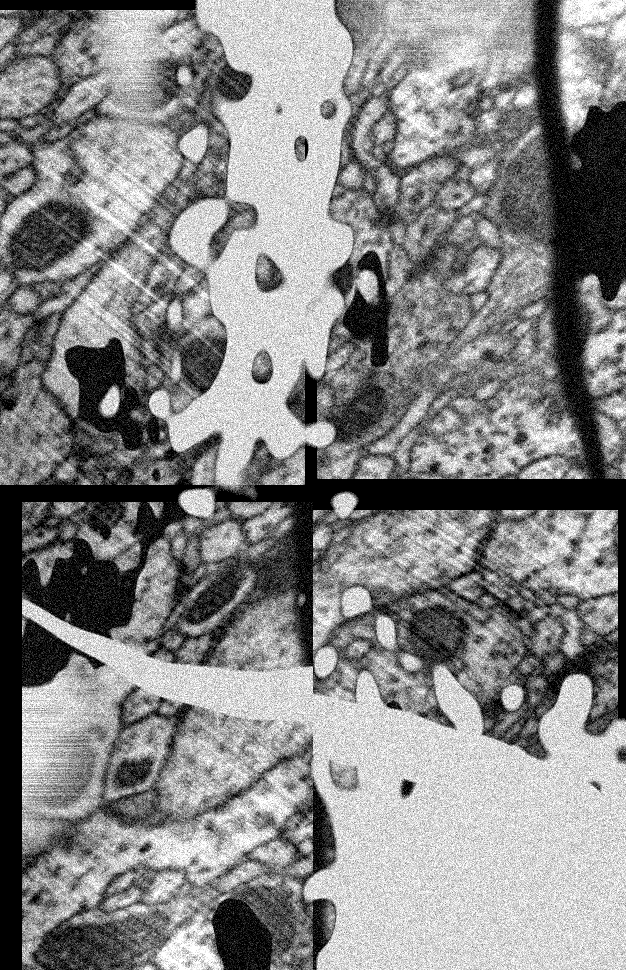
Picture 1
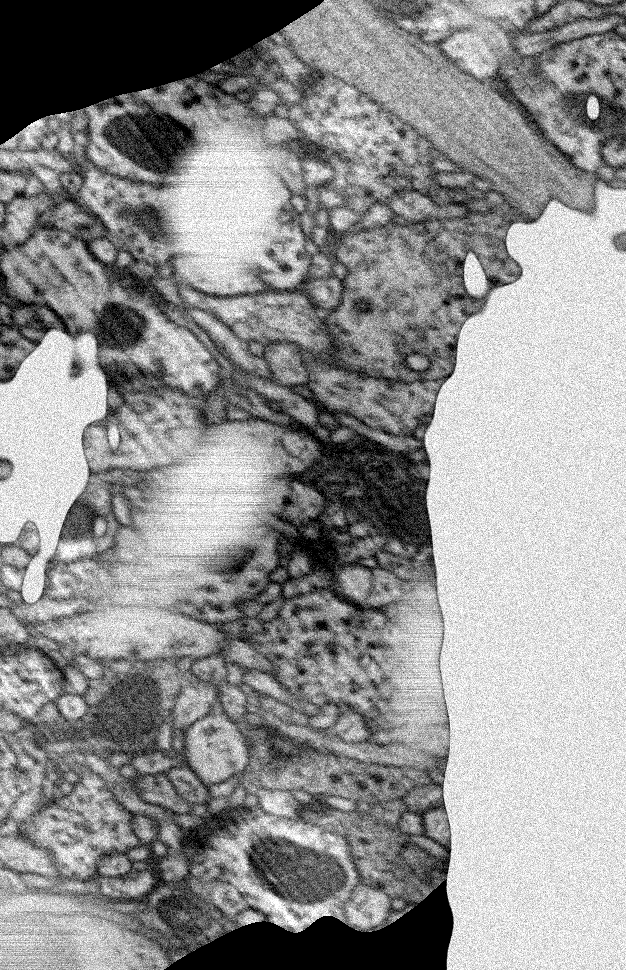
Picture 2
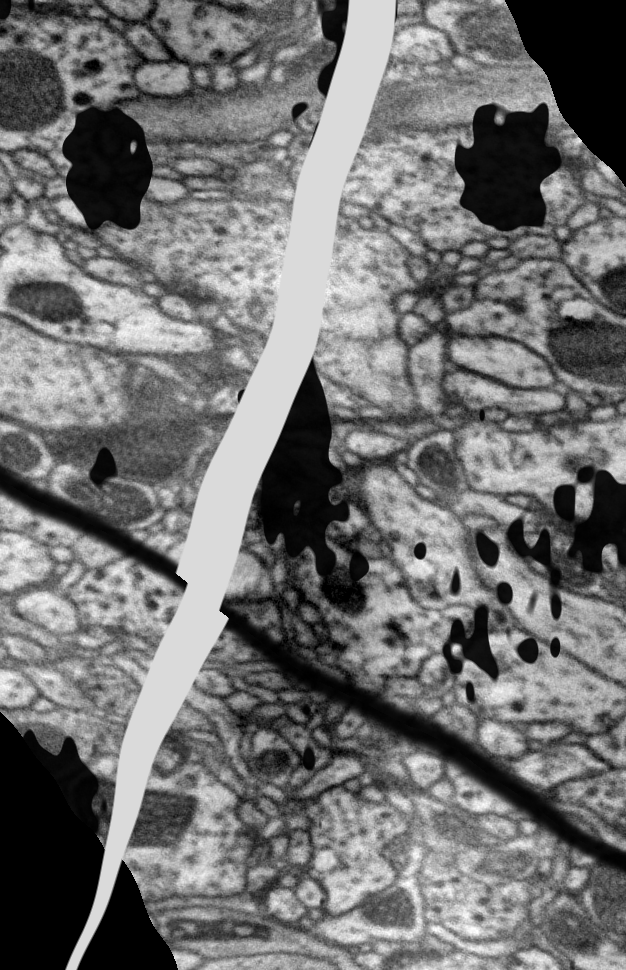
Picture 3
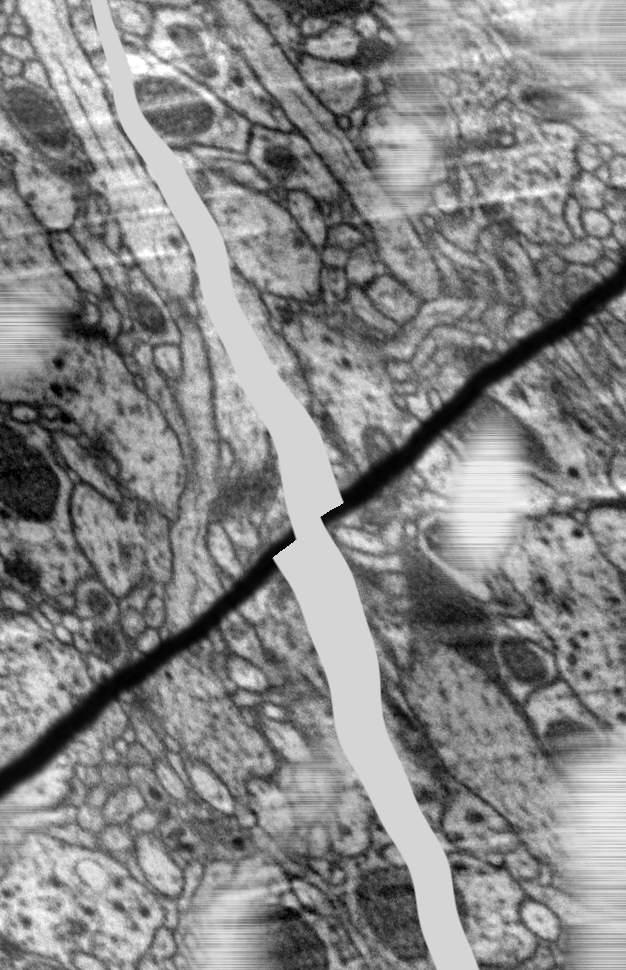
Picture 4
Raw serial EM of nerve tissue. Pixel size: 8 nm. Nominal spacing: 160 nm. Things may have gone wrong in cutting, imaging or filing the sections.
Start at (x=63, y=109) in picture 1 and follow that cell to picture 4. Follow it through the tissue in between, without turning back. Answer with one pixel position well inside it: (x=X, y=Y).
(x=288, y=160)

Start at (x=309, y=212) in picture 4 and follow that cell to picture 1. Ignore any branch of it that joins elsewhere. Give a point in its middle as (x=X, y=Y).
(x=15, y=156)

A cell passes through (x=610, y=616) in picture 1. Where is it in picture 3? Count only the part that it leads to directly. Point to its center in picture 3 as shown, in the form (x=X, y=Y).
(x=527, y=246)

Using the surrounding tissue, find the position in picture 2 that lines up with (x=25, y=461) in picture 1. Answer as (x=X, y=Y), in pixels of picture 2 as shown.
(x=275, y=443)

